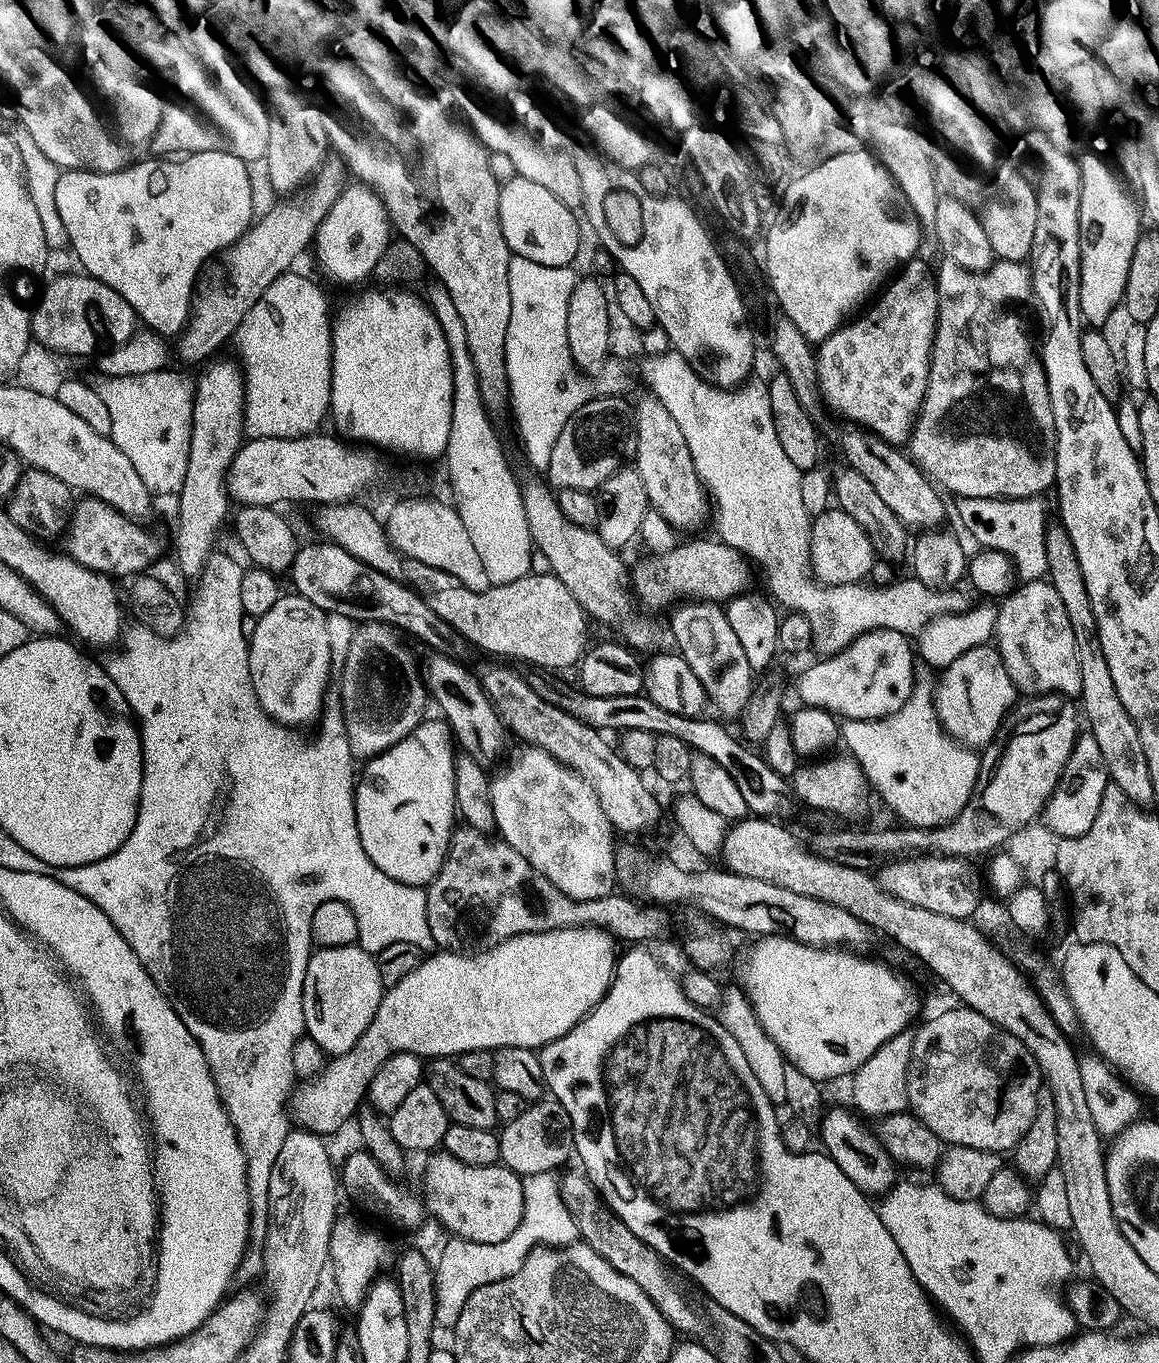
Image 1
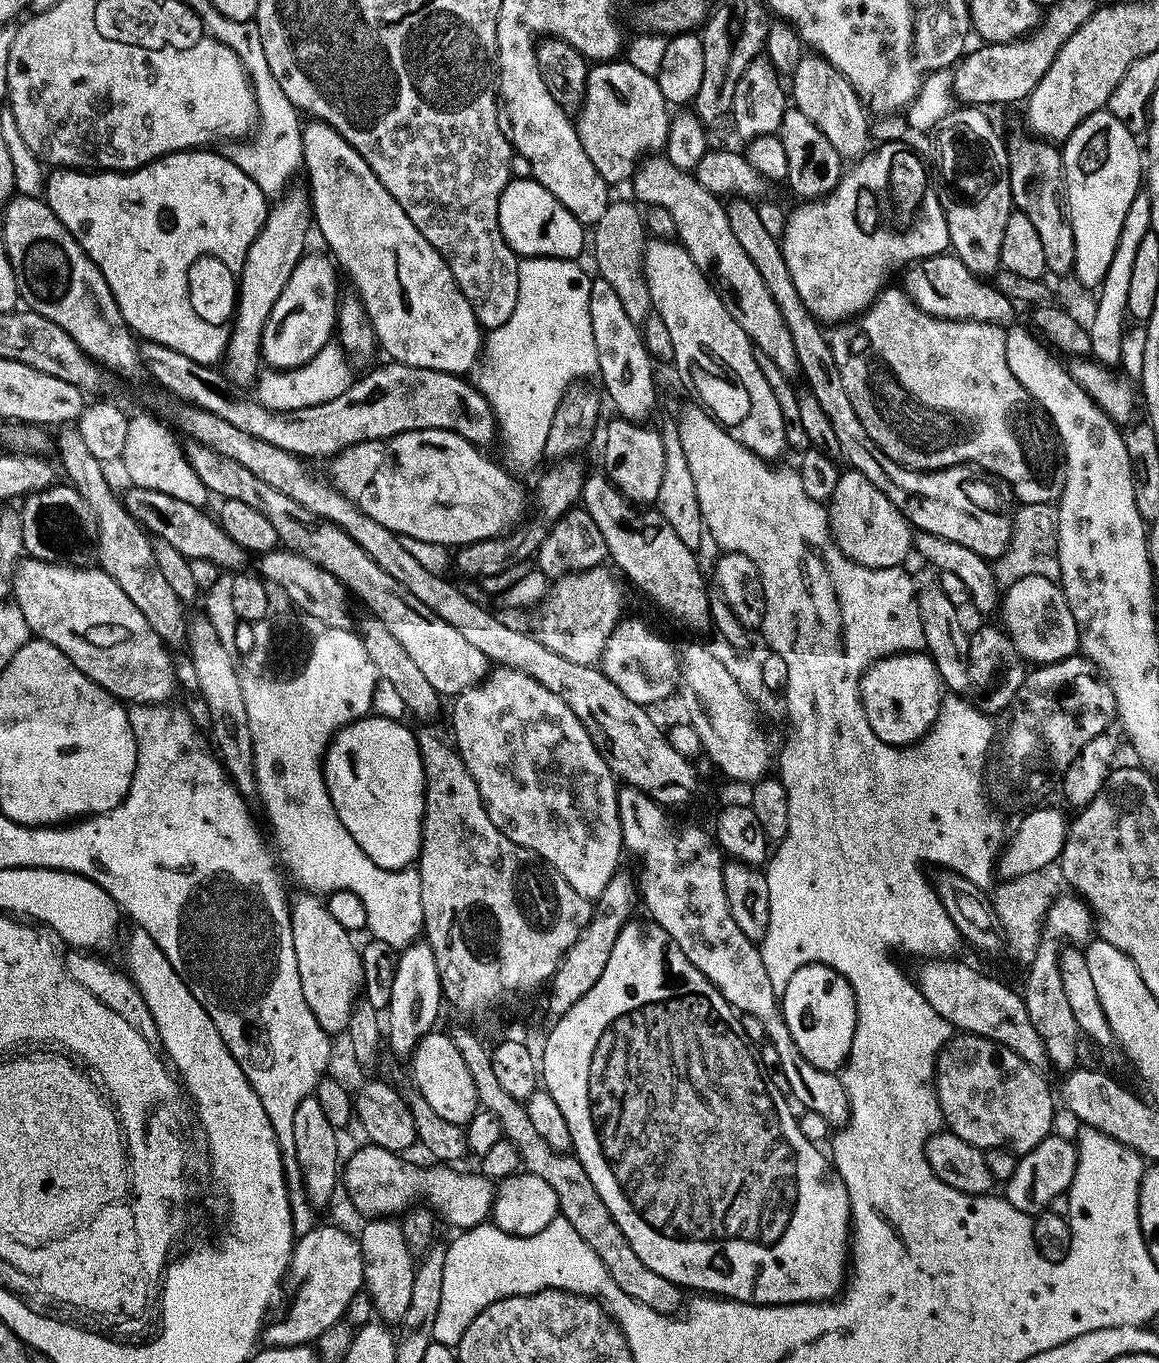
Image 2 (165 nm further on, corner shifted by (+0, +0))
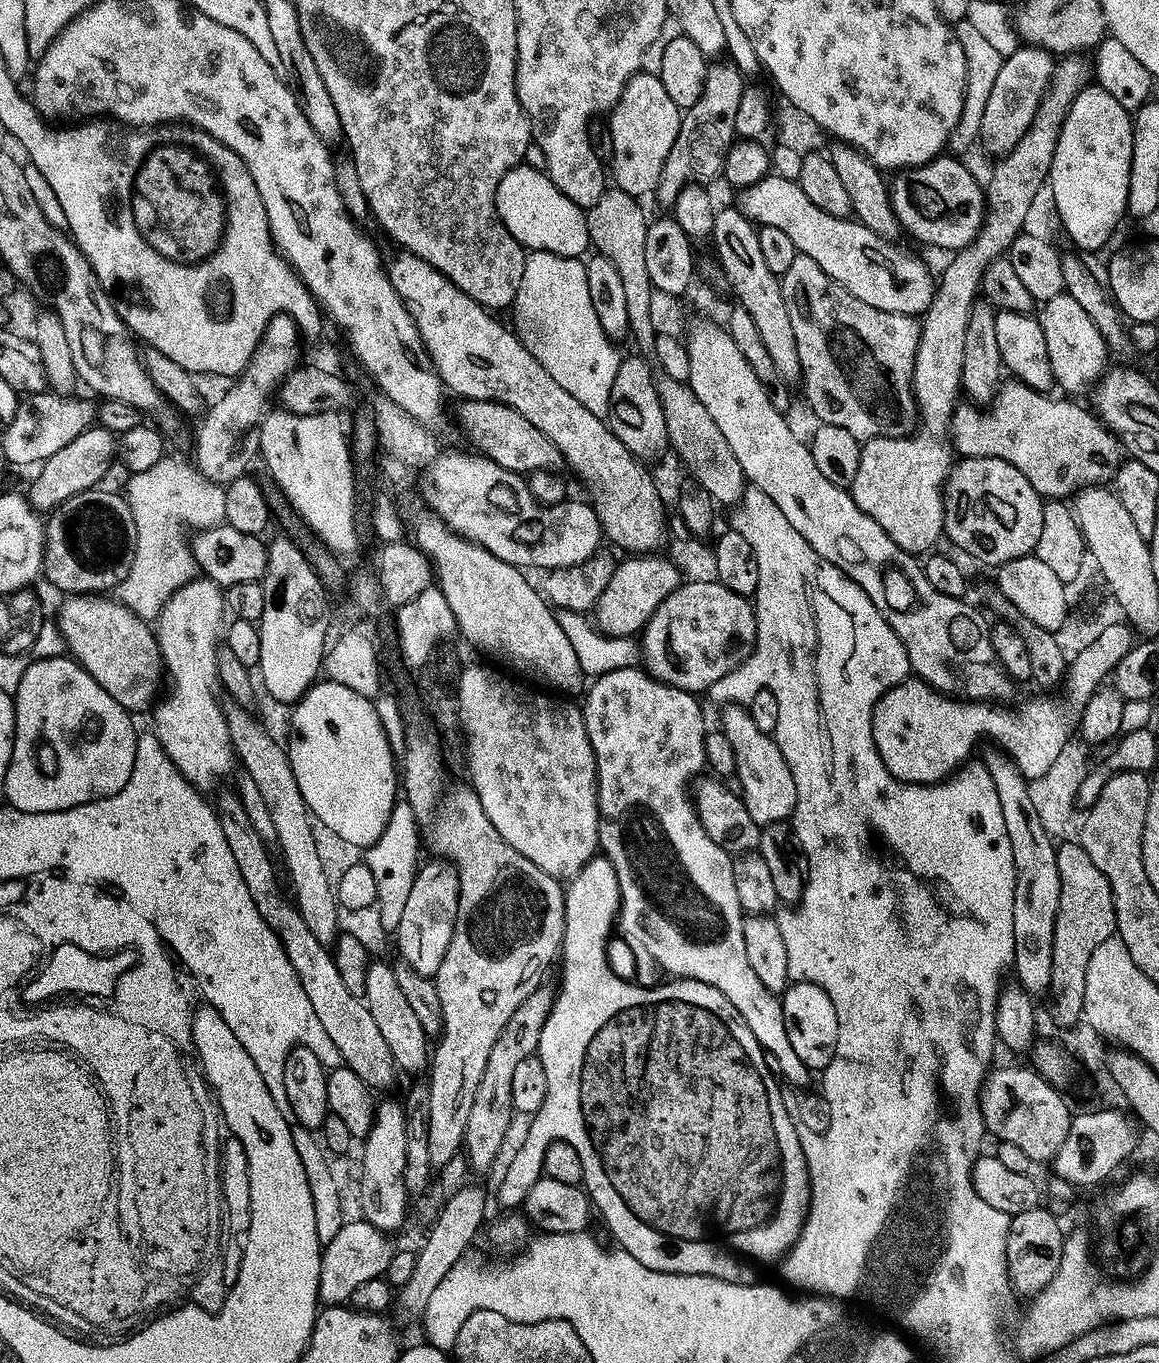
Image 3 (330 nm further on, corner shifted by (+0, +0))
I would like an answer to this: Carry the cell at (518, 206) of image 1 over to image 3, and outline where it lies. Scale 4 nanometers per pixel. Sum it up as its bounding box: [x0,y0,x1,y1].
[496,167,590,257]

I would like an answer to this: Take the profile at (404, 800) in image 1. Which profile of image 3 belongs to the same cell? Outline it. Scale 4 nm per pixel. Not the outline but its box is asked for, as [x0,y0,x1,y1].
[286,679,398,850]

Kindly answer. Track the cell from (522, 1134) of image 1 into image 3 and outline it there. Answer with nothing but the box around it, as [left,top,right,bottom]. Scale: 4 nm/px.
[394,1183,484,1314]

